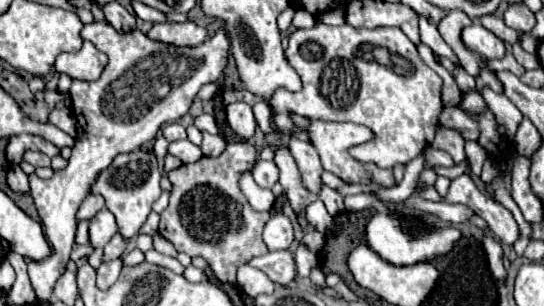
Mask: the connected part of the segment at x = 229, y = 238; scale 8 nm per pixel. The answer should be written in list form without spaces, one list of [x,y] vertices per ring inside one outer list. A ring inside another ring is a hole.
[[[228,143],[220,157],[202,157],[196,163],[180,165],[170,171],[172,195],[168,213],[160,217],[160,235],[168,239],[180,253],[204,257],[210,269],[222,283],[236,283],[236,269],[256,255],[268,253],[262,241],[262,229],[268,213],[254,211],[238,187],[242,171],[250,171],[256,163],[256,149],[244,143]],[[200,199],[202,199],[202,229],[200,229]]]

